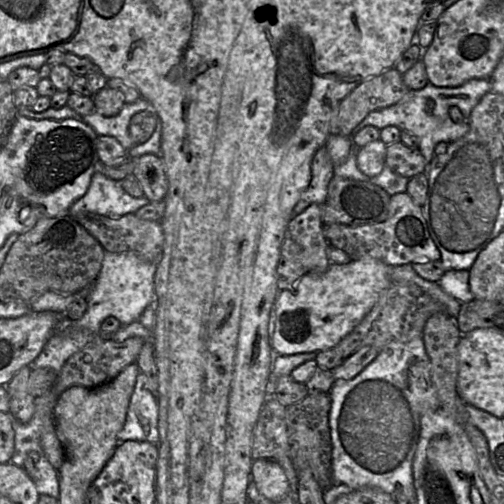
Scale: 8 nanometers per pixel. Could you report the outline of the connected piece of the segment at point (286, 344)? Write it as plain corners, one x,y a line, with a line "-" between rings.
365,257
346,264
331,263
325,272
308,272
291,288
278,292
272,348
275,354
319,352
337,345
378,302
390,286
392,266

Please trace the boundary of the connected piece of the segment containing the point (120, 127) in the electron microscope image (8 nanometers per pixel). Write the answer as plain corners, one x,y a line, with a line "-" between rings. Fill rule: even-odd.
141,97
134,103
125,103
115,116
103,116
95,111
84,116
82,121
91,126
97,135
113,136
126,150
129,150
133,147
129,135
130,120
134,114
147,110
152,110
151,104

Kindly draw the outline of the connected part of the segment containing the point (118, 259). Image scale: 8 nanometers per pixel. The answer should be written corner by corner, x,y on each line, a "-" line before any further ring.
104,250
101,271
91,287
87,297
87,310
76,321
59,322
59,328
87,329
95,334
101,333
101,324
105,318
113,316
122,325
139,321
143,311
152,303
156,303
154,277
158,264
148,262
134,252
113,253

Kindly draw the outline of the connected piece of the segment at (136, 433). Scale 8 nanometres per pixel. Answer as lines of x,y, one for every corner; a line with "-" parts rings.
141,371
137,376
125,424
118,433
119,442
126,440
148,441
158,445
158,400
145,387
147,377

